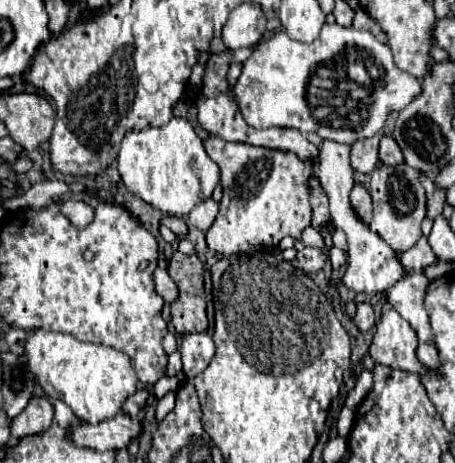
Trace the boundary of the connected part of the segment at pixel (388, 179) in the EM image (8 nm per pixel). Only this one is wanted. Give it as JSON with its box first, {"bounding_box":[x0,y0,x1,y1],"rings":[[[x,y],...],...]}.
{"bounding_box":[369,164,425,254],"rings":[[[383,164],[371,172],[369,194],[373,198],[373,220],[369,228],[379,234],[397,254],[413,248],[421,238],[421,220],[425,218],[425,190],[419,182],[419,170],[407,164]]]}

